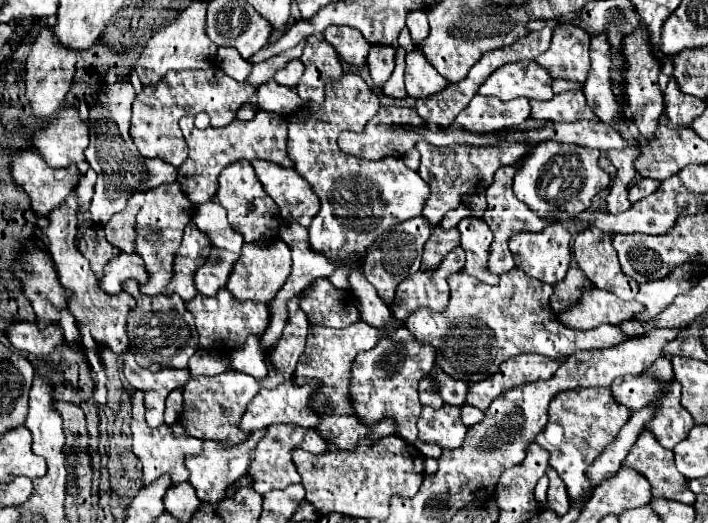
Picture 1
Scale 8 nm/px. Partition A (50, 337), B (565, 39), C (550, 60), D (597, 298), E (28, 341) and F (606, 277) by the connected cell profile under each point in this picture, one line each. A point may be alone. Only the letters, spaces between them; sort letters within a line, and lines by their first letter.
A E
B C
D
F

